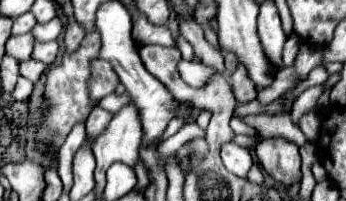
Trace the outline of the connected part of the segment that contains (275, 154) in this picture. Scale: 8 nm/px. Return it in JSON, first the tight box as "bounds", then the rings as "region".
{"bounds":[256,137,300,183],"region":[[[268,137],[260,139],[256,145],[256,155],[264,169],[278,183],[296,183],[300,181],[300,153],[298,147],[284,137]]]}

